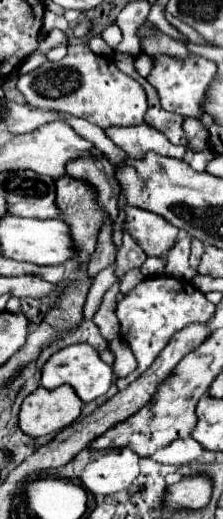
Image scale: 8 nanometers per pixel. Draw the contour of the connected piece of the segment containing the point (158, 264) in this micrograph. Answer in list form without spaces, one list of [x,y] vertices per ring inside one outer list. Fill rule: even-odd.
[[[149,257],[143,265],[141,265],[141,273],[145,275],[145,277],[155,277],[155,275],[163,275],[165,273],[165,259],[161,257]]]

